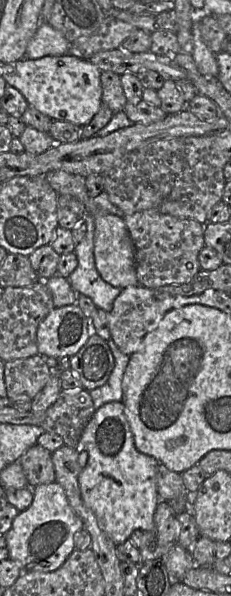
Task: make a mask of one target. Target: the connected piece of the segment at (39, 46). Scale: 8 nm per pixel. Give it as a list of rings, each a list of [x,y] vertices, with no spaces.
[[[42,22],[31,38],[24,58],[38,59],[48,55],[69,54],[71,42],[48,22]]]

